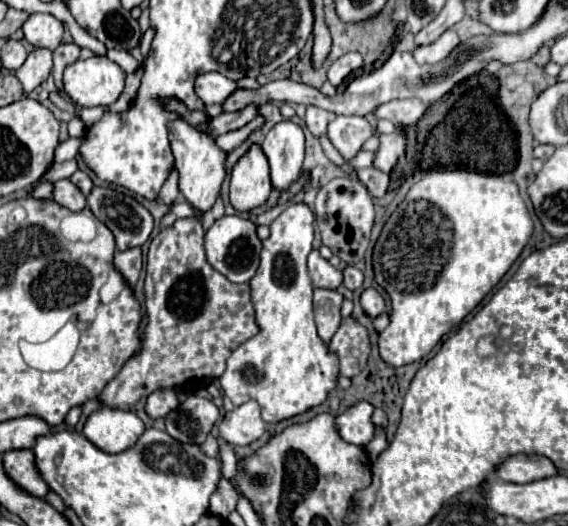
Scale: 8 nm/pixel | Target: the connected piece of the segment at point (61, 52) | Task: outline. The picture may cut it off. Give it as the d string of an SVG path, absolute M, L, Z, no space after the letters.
M61 43L55 51L53 51L53 79L59 91L63 91L63 71L67 65L75 63L79 59L79 47L75 43Z

